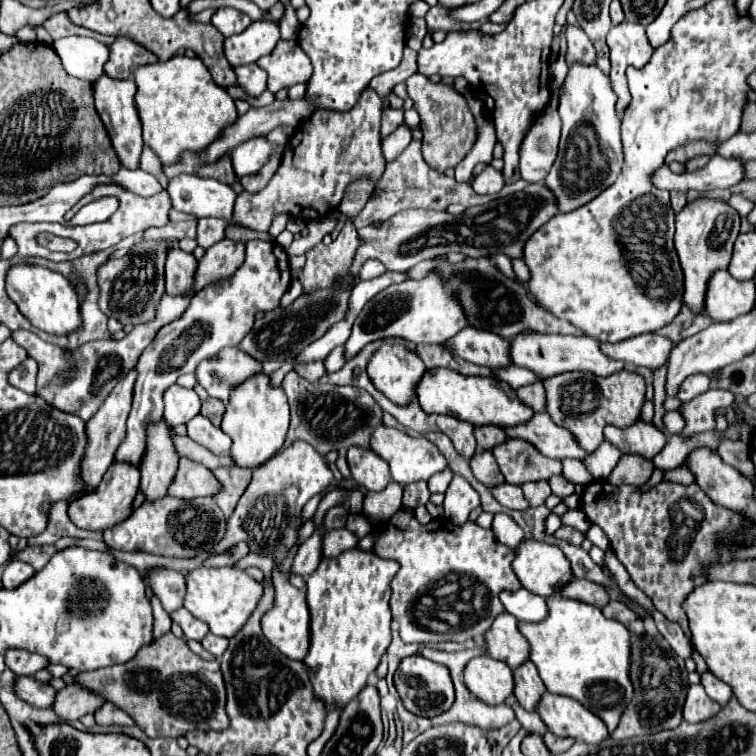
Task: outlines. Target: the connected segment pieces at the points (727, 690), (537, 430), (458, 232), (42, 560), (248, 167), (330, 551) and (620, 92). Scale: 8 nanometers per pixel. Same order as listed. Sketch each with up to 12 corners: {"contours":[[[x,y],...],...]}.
{"contours":[[[709,671],[701,675],[707,695],[719,705],[733,697],[731,687]],[[547,413],[509,427],[509,437],[527,437],[541,453],[561,461],[589,455]],[[545,183],[359,229],[365,257],[405,273],[443,253],[521,257],[557,213]],[[53,545],[31,547],[15,553],[15,559],[33,565],[45,567],[55,553]],[[267,137],[237,145],[231,151],[237,177],[251,175],[271,159],[279,145]],[[349,529],[325,533],[323,557],[357,547],[359,539]],[[629,21],[611,27],[611,89],[617,113],[629,103],[625,69],[649,61],[645,27]]]}

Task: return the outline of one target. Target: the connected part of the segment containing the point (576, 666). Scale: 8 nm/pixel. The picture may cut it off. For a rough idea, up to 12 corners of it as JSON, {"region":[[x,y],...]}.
{"region":[[549,597],[519,623],[547,691],[615,731],[633,699],[631,635]]}

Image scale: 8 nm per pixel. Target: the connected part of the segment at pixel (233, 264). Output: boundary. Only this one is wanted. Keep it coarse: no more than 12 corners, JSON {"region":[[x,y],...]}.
{"region":[[221,239],[197,265],[195,293],[245,261],[245,243]]}

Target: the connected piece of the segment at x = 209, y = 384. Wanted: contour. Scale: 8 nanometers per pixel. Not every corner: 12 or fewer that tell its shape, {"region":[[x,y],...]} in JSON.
{"region":[[223,349],[197,367],[197,383],[227,403],[229,387],[259,373],[239,349]]}

